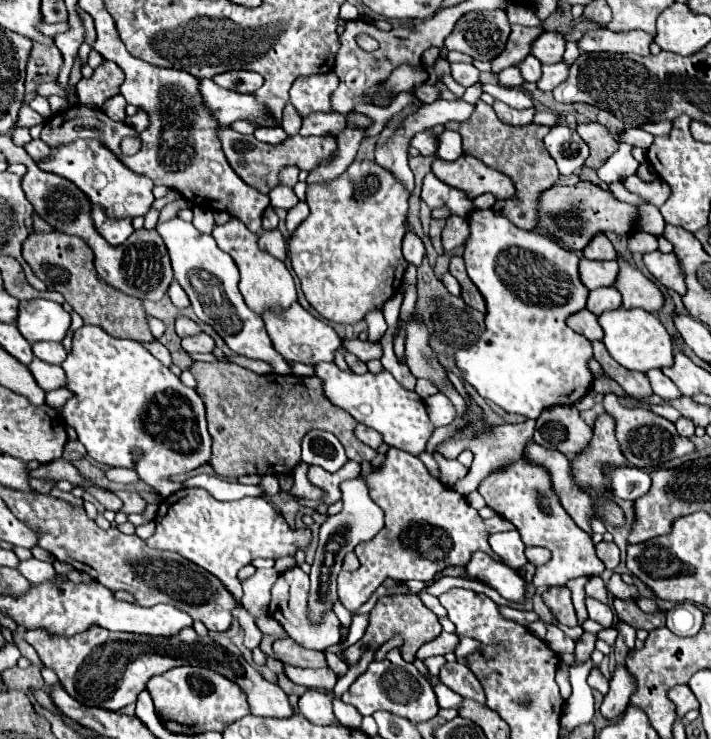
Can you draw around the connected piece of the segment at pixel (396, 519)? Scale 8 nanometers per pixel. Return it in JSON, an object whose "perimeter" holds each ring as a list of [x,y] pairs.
{"perimeter":[[[398,448],[388,450],[380,472],[372,472],[368,476],[368,486],[372,500],[386,514],[386,524],[378,532],[378,536],[374,536],[374,540],[362,542],[354,550],[360,560],[360,568],[354,572],[338,574],[338,596],[342,606],[350,614],[356,614],[358,608],[366,604],[366,600],[386,578],[400,582],[428,582],[446,566],[464,566],[470,560],[472,552],[492,552],[488,538],[494,532],[514,530],[514,524],[502,520],[502,516],[494,516],[490,520],[480,518],[480,514],[466,502],[462,494],[458,494],[450,486],[444,486],[416,456],[410,456],[408,452],[402,452]]]}

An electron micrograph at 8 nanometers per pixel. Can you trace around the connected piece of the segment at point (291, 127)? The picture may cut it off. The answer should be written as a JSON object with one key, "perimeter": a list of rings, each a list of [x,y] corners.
{"perimeter":[[[286,104],[286,108],[284,108],[282,128],[286,130],[288,136],[294,136],[294,134],[298,134],[300,126],[302,126],[302,118],[298,118],[298,112],[292,108],[292,104]]]}

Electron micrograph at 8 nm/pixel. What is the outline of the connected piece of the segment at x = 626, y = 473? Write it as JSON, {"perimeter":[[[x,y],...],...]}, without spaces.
{"perimeter":[[[634,466],[610,470],[610,478],[612,478],[614,496],[618,496],[622,500],[636,500],[636,498],[644,496],[652,484],[650,476]]]}

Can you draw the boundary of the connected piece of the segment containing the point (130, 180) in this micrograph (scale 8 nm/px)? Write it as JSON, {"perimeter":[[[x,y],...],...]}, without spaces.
{"perimeter":[[[76,140],[74,144],[66,144],[60,150],[52,150],[52,158],[38,166],[46,172],[60,174],[74,182],[94,204],[104,206],[106,214],[114,218],[144,216],[154,202],[152,180],[136,176],[132,170],[122,166],[120,160],[114,158],[112,152],[104,148],[98,140]]]}

